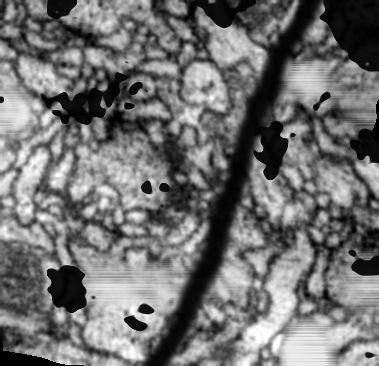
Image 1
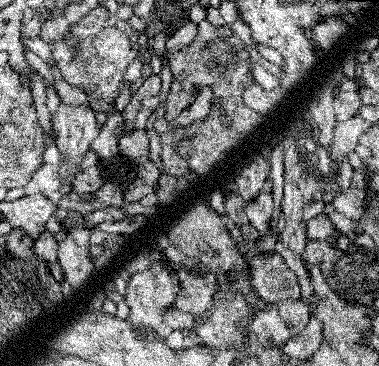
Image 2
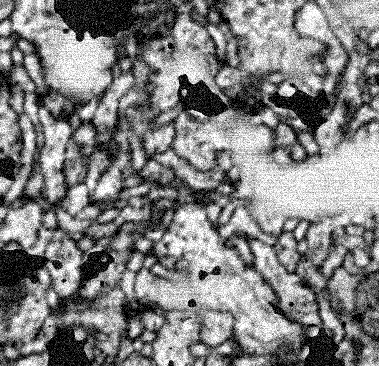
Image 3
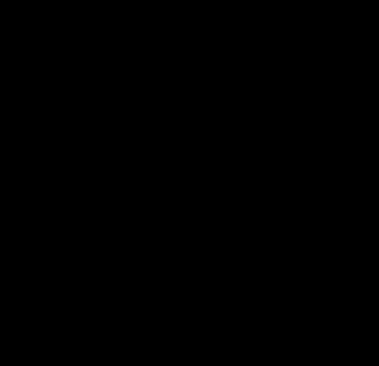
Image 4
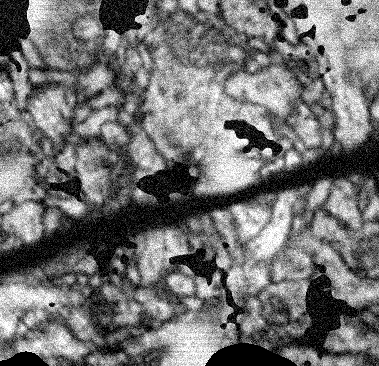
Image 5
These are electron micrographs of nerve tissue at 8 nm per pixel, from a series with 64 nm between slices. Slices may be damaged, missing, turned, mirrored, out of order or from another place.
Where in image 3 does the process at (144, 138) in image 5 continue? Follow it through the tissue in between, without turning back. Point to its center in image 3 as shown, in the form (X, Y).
(154, 143)

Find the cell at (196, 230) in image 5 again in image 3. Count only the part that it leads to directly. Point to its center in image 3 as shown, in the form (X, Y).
(217, 327)

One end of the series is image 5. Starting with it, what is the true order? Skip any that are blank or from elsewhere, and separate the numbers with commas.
5, 2, 3, 1

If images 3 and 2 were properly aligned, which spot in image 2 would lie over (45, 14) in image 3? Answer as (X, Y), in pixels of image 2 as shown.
(69, 11)

